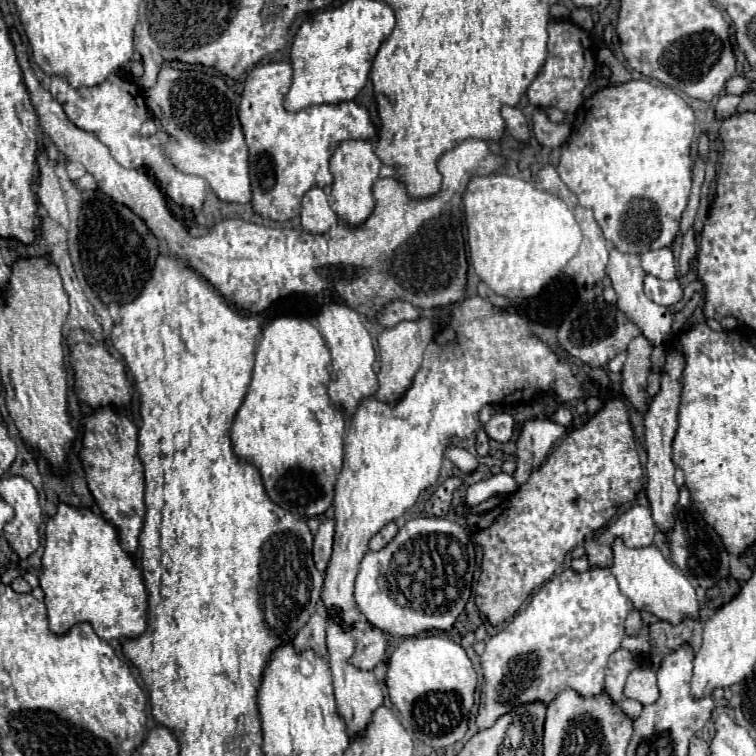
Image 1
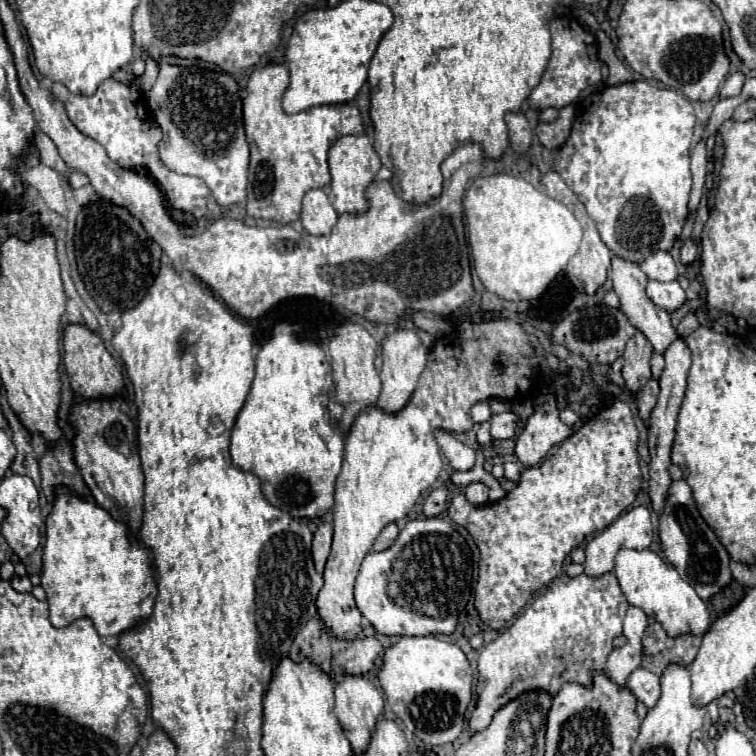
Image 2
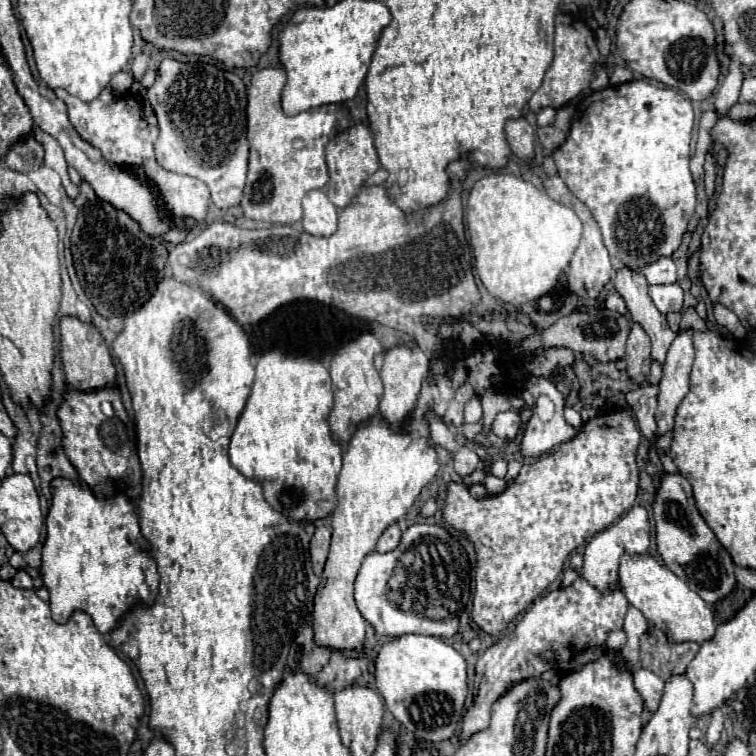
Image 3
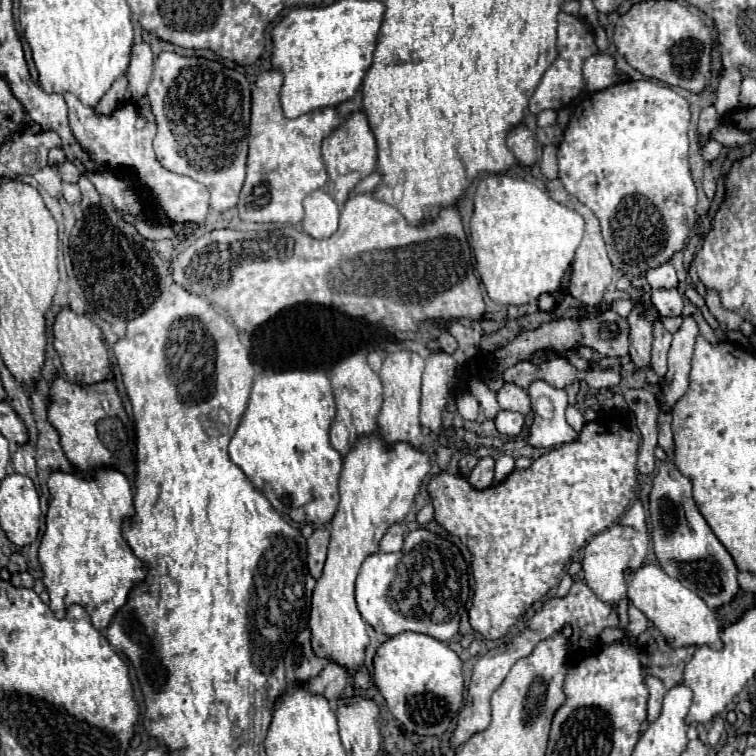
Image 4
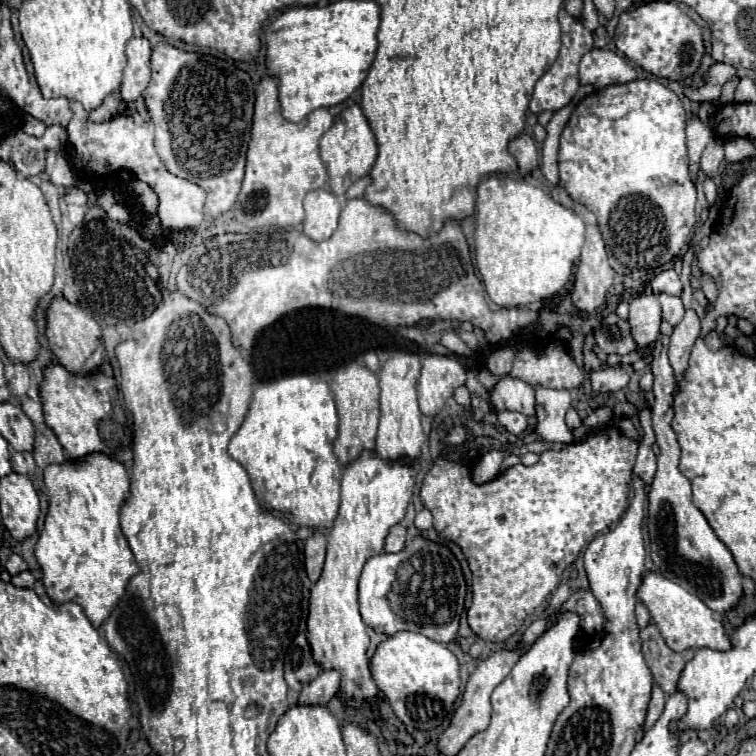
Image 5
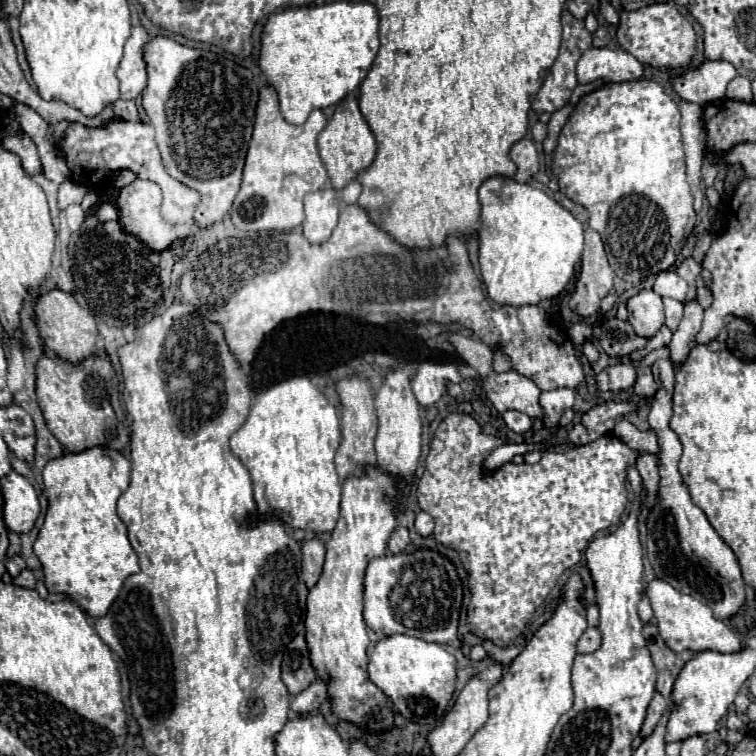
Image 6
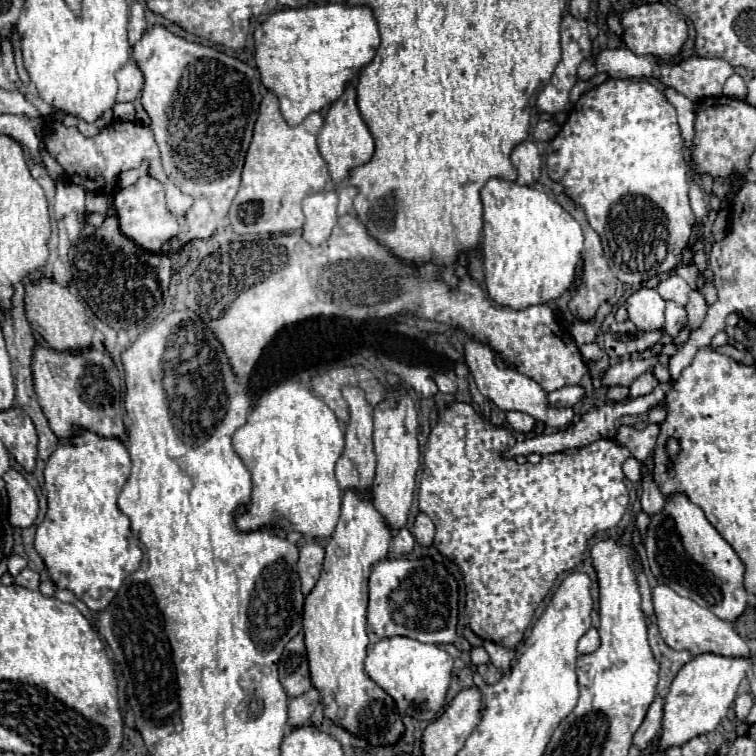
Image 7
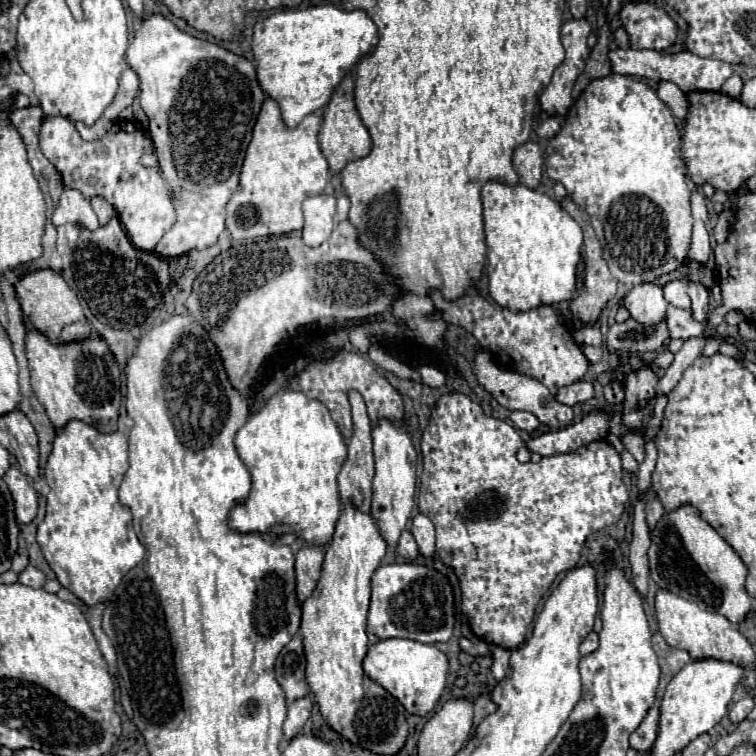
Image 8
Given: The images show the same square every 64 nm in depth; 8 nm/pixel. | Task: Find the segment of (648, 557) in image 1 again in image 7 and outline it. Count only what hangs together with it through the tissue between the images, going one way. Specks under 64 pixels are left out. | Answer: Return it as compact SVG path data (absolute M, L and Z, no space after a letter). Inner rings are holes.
M658 584L652 590L652 602L654 602L654 612L658 618L660 634L670 648L688 650L694 656L704 654L704 652L712 652L720 656L748 656L750 654L746 642L734 632L730 622L720 620L708 608L698 606L694 600L678 596L670 586Z

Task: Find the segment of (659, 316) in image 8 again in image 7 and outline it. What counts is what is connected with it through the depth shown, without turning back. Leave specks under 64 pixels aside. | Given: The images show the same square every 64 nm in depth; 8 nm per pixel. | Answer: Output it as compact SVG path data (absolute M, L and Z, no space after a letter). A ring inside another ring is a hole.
M640 288L626 300L628 318L638 330L660 330L664 328L664 300L652 288Z

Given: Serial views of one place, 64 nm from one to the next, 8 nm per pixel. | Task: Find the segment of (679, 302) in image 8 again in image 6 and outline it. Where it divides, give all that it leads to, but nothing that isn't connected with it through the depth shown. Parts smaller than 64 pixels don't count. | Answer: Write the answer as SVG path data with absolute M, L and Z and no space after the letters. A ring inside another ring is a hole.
M664 270L658 274L652 290L660 296L668 296L668 298L674 298L674 300L684 300L686 296L686 290L688 290L688 284L686 280L682 280L676 270Z

